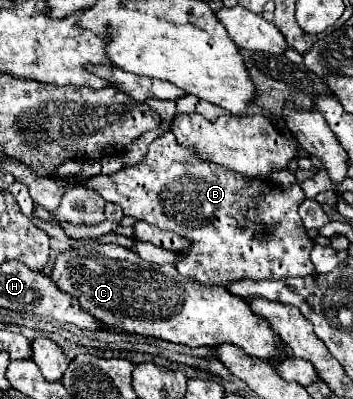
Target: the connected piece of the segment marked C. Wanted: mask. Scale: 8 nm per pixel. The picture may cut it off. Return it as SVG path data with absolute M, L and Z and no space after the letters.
M88 243L60 253L50 279L60 291L76 297L86 313L92 313L92 317L110 329L158 337L188 347L232 343L258 359L270 359L282 343L268 321L254 315L244 299L228 293L222 285L206 287L192 279L182 281L174 265L148 263L132 249L116 243Z

